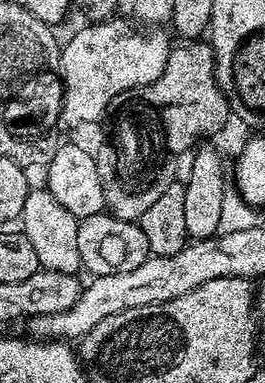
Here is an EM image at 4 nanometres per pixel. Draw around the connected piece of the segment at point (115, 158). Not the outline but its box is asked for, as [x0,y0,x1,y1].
[94,95,177,222]

